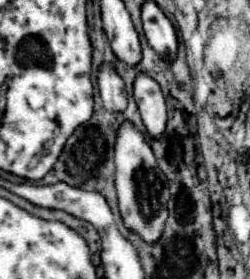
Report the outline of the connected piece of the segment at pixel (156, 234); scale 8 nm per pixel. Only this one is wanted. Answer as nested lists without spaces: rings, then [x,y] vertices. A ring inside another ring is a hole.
[[[124,121],[120,123],[116,147],[114,147],[114,161],[116,161],[116,191],[118,191],[118,207],[124,219],[124,225],[138,233],[144,241],[152,243],[160,239],[164,229],[164,221],[168,217],[166,201],[170,197],[168,181],[162,169],[156,163],[156,157],[146,143],[144,135],[134,127],[134,123]]]

